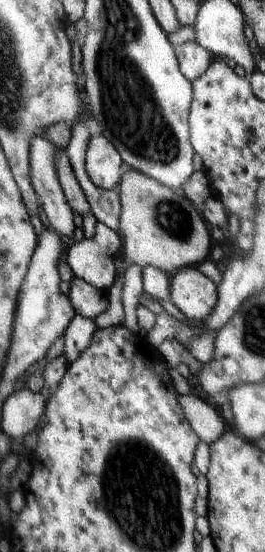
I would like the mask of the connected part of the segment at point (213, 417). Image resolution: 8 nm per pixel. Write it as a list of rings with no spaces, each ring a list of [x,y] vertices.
[[[178,393],[177,399],[200,441],[208,445],[221,437],[225,431],[224,420],[221,415],[217,415],[211,405],[192,394]]]

